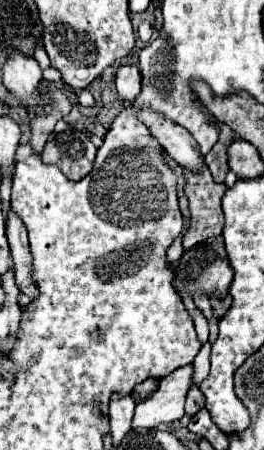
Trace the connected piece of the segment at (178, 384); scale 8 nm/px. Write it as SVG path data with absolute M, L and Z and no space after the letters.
M183 366L177 372L171 372L169 376L161 378L159 390L151 398L141 400L135 406L131 428L157 428L159 424L179 420L185 414L183 404L189 386L193 384L191 376L193 368Z

